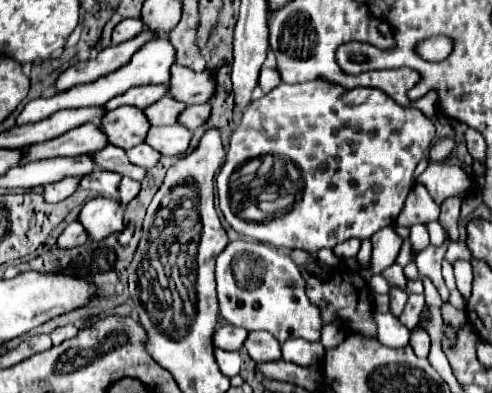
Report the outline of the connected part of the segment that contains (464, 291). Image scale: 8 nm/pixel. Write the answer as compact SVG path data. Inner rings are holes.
M456 260L453 263L456 287L468 302L472 292L473 269L471 262L467 260Z

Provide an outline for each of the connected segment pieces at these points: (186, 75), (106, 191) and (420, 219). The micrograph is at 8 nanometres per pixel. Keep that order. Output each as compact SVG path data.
M174 64L170 68L170 84L168 94L184 104L204 104L208 102L208 94L212 94L212 74L192 72L184 66Z
M92 170L90 174L86 174L82 180L80 180L80 188L84 190L92 190L92 192L98 192L100 196L116 196L116 186L120 182L120 174L112 174L112 172L106 172L106 170Z
M416 184L412 194L408 194L408 202L400 212L400 218L396 218L396 224L410 228L414 224L428 224L432 220L438 220L438 216L440 216L440 206L430 198L424 186Z

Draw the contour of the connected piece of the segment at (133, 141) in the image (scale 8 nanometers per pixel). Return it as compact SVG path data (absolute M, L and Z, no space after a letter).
M120 106L110 110L98 122L100 130L106 134L108 144L118 146L122 150L130 150L144 142L144 134L148 134L148 120L144 118L142 110L134 106Z

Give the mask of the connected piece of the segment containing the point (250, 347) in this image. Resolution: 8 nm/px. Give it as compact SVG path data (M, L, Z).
M248 332L244 348L254 362L272 362L280 358L280 342L268 332Z

